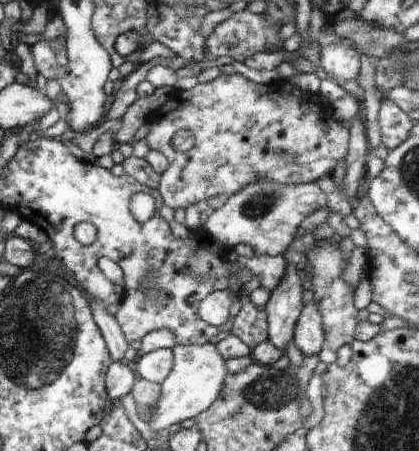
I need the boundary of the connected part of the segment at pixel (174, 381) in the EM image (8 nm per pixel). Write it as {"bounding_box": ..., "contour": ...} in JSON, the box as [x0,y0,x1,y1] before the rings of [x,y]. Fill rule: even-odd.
{"bounding_box":[147,342,228,431],"contour":[[[212,342],[204,344],[177,344],[172,349],[174,355],[173,369],[160,385],[162,393],[158,399],[154,415],[147,421],[154,431],[168,428],[169,425],[177,425],[185,419],[194,418],[202,411],[213,405],[218,399],[228,374],[224,357],[218,347]]]}

